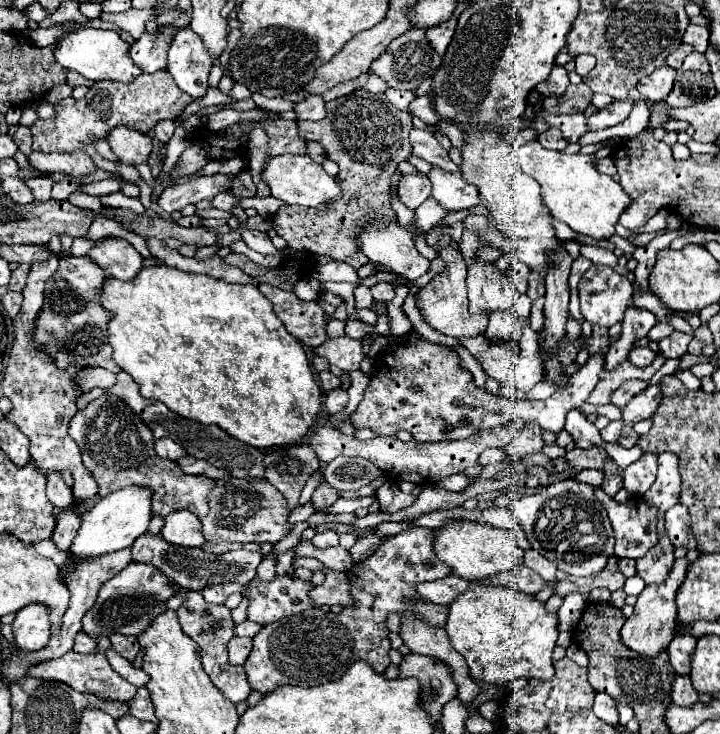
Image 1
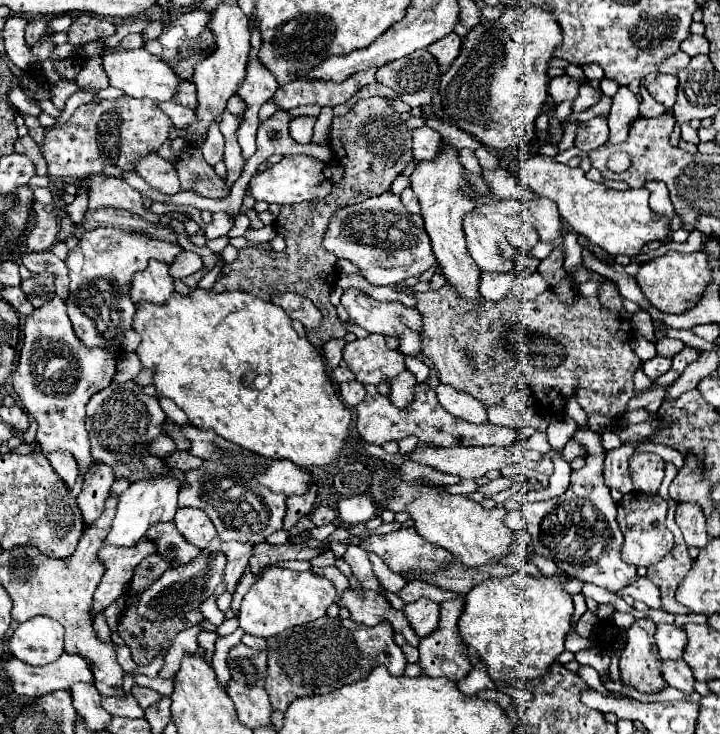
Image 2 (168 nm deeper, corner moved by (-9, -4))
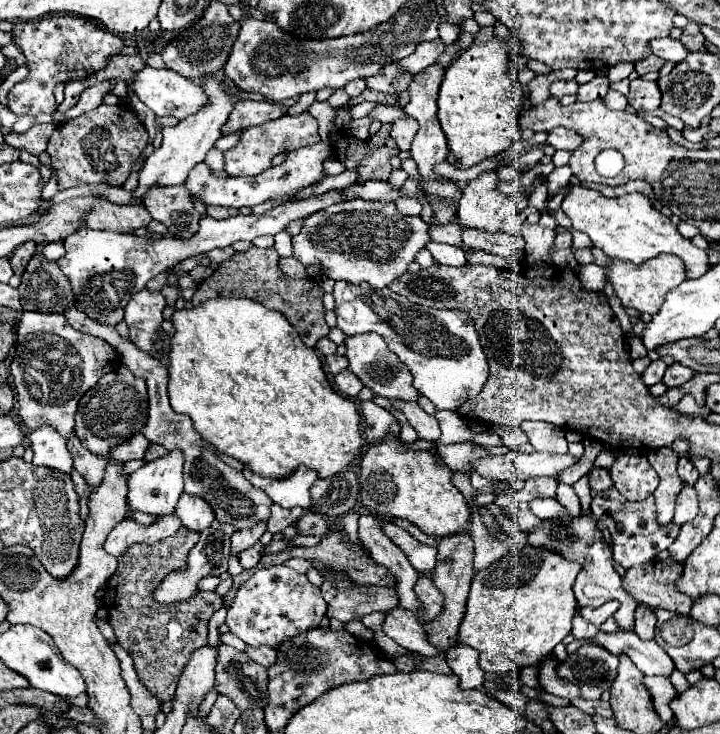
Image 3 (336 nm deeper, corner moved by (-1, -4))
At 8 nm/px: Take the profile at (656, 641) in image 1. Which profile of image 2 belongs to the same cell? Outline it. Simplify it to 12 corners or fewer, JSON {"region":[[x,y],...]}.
{"region":[[650,618],[636,620],[620,656],[622,680],[660,692],[662,658]]}

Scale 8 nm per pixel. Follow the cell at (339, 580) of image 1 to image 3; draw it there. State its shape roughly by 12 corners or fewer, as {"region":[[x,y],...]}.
{"region":[[404,608],[386,612],[384,632],[402,648],[440,656],[424,624]]}

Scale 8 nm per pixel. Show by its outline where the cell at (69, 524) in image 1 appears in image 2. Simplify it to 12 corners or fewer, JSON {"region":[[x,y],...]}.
{"region":[[94,464],[76,498],[84,526],[104,510],[114,474]]}

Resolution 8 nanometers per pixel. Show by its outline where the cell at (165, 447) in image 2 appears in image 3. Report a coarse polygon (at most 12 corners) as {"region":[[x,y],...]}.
{"region":[[138,434],[118,444],[110,460],[128,462],[144,458],[148,440]]}

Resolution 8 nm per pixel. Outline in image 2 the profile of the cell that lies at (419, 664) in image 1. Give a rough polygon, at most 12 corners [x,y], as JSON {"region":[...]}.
{"region":[[464,596],[440,604],[440,626],[420,640],[426,676],[460,682],[472,666],[456,628]]}

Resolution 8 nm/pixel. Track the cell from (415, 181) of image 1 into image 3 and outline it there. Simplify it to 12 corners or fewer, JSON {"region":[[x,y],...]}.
{"region":[[402,198],[396,204],[404,216],[418,216],[422,204],[412,198]]}

